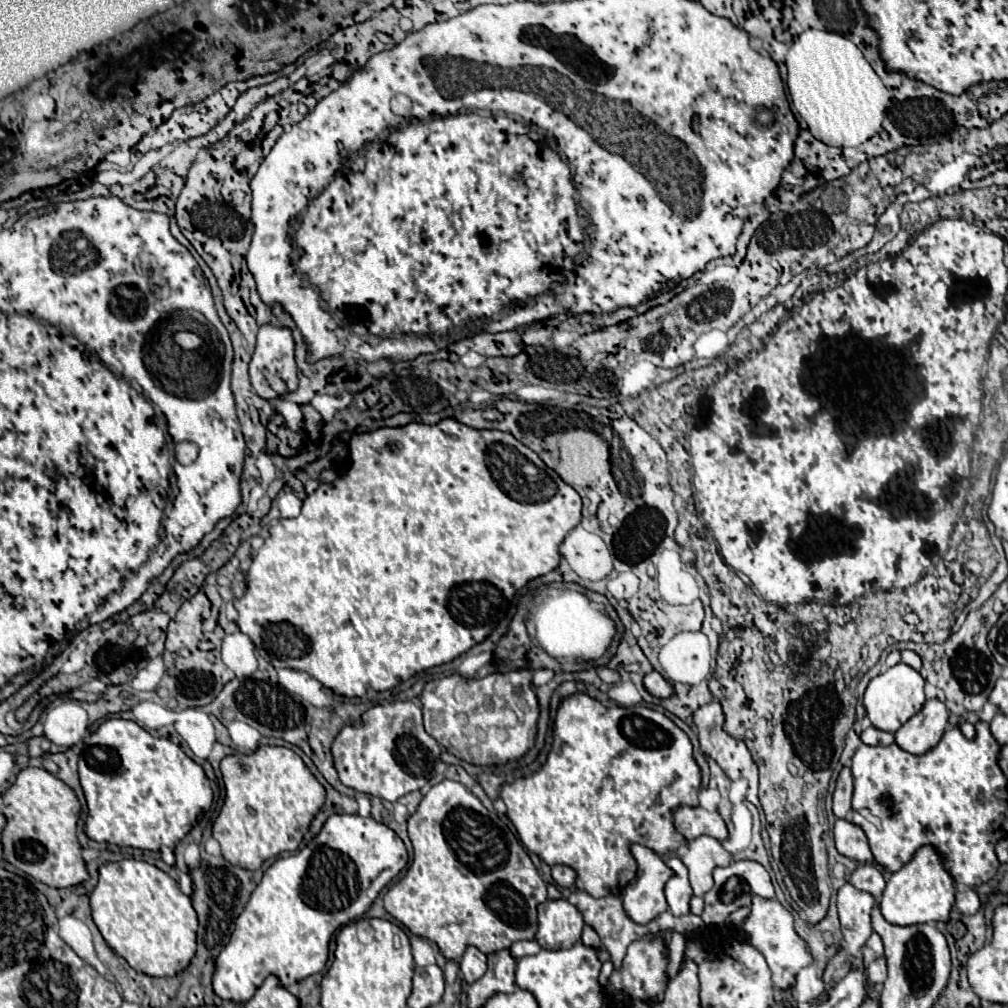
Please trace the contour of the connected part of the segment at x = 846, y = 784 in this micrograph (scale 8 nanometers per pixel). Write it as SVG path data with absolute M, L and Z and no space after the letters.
M843 767L837 777L837 789L833 795L833 813L837 817L849 819L849 813L853 813L851 797L853 797L853 775L849 767Z

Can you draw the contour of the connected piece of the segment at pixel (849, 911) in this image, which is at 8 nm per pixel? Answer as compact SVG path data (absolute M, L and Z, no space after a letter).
M845 883L837 893L837 909L841 919L841 931L845 937L845 947L839 949L839 953L833 957L833 961L825 969L825 981L831 981L831 975L845 967L851 957L857 955L859 947L865 945L869 935L873 933L871 927L871 907L875 905L875 899L871 893L859 891L851 883Z

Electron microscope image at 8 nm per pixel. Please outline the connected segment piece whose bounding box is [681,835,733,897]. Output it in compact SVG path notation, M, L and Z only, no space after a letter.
M697 837L687 843L687 851L681 851L681 861L689 869L689 881L693 893L703 897L713 887L713 869L717 865L729 865L733 855L713 837Z

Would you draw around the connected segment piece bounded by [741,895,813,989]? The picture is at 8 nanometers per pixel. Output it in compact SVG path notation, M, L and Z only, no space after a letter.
M755 895L751 899L751 913L745 919L741 931L747 937L747 941L759 953L763 953L763 957L765 957L771 973L773 973L773 983L775 983L777 989L785 989L785 987L793 985L795 975L799 973L799 969L813 963L805 941L795 933L793 915L777 899L763 899L763 897Z

